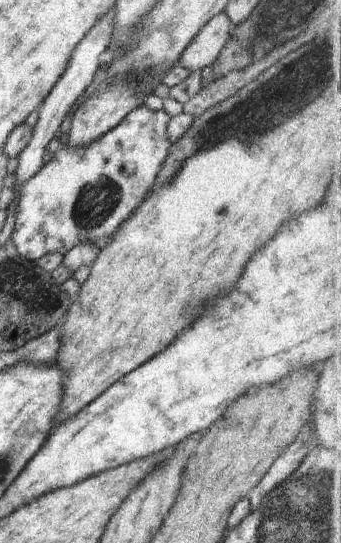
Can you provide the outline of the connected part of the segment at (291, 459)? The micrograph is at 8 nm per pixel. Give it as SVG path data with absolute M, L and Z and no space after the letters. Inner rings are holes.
M294 442L274 460L268 474L260 479L260 482L254 486L254 490L248 496L251 512L256 510L258 506L262 506L265 496L271 490L274 490L286 478L294 474L294 470L298 470L298 466L306 454L308 454L308 448L302 442Z

